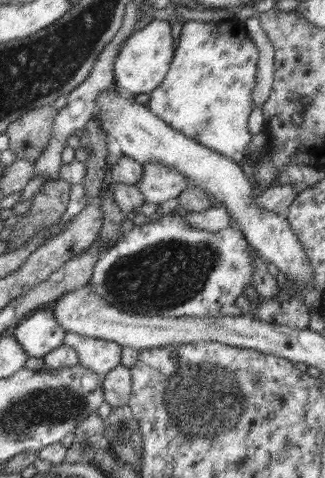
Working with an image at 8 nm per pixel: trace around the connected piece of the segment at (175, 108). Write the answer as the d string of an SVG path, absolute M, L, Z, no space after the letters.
M184 21L180 34L179 49L176 50L166 77L155 90L150 92L149 103L145 104L151 114L161 118L173 130L202 146L239 163L246 157L252 134L247 128L253 102L251 96L257 78L258 50L246 33L244 23L233 21Z

